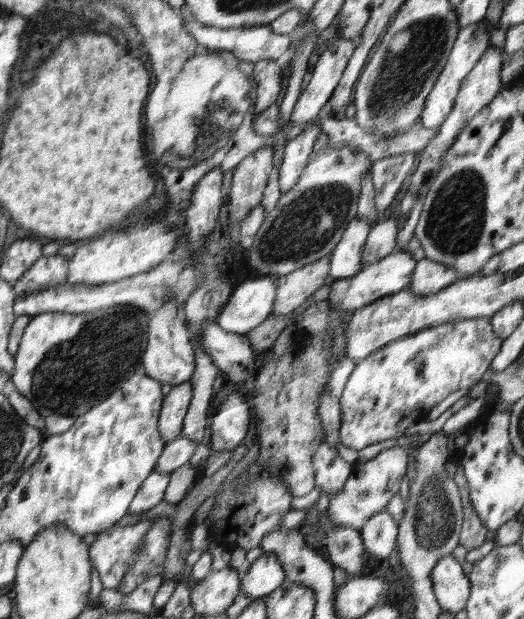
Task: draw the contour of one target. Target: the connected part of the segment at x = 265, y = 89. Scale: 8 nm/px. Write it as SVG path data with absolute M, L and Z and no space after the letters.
M271 59L260 60L254 63L254 67L255 81L257 82L254 108L256 115L260 115L270 108L270 105L276 102L276 98L280 96L282 76L280 76L281 68Z

